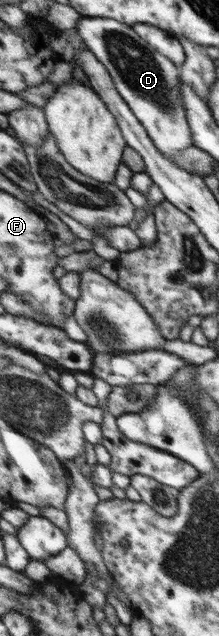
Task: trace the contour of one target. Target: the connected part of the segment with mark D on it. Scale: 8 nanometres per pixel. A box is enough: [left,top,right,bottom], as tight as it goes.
[76,16,192,160]

